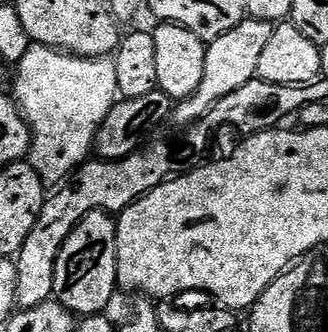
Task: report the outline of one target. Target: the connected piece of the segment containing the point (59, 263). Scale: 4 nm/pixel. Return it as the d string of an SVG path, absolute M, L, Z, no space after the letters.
M92 211L75 225L75 229L61 246L55 261L53 293L74 316L100 315L108 312L117 286L117 220L110 212Z

